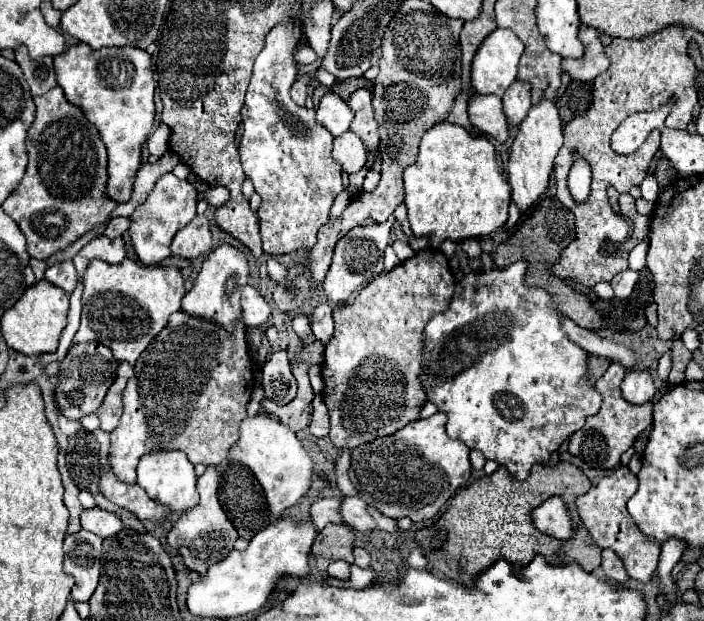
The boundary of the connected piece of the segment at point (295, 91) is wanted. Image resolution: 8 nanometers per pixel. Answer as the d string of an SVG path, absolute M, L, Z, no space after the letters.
M310 71L308 75L296 79L296 83L292 85L290 95L292 95L292 99L294 99L298 105L304 105L306 97L308 97L308 83L310 83L312 79L316 79L316 73L318 73L318 71Z

